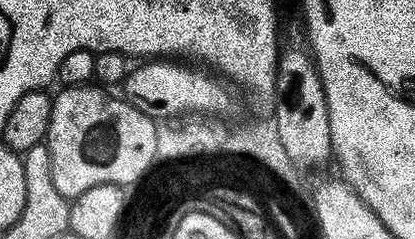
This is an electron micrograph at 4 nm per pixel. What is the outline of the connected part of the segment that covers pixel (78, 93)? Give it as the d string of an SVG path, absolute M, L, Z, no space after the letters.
M64 86L59 90L60 93L55 93L52 96L52 109L50 110L50 126L48 127L48 134L46 137L46 143L50 150L50 170L54 174L54 186L58 189L58 194L67 196L69 198L75 198L86 193L86 190L91 190L94 186L101 186L107 183L116 183L122 180L132 180L132 177L140 175L140 172L144 171L145 165L148 164L152 158L153 153L153 129L152 124L149 124L148 120L141 116L140 111L137 109L135 103L129 102L127 99L121 98L119 100L116 96L111 96L111 91L105 90L103 87L95 86Z

